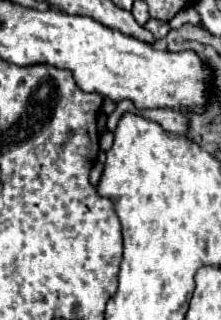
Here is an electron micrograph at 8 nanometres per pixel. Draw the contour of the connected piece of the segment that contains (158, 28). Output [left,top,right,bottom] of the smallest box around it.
[144,18,170,40]

